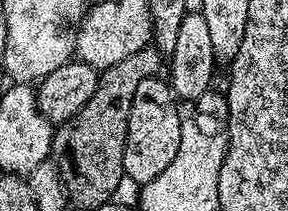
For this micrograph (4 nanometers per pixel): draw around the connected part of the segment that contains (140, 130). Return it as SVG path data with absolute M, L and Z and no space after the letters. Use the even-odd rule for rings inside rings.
M154 75L149 77L145 81L141 81L137 85L137 90L133 92L133 105L129 109L129 125L127 126L127 140L125 141L125 157L123 158L123 173L128 180L131 179L135 182L135 185L142 185L153 181L153 177L157 177L157 173L165 173L165 168L171 164L173 157L177 157L177 145L181 145L181 129L184 125L184 120L179 119L179 107L180 104L175 98L175 92L171 90L170 82L166 78L160 77L159 75Z

